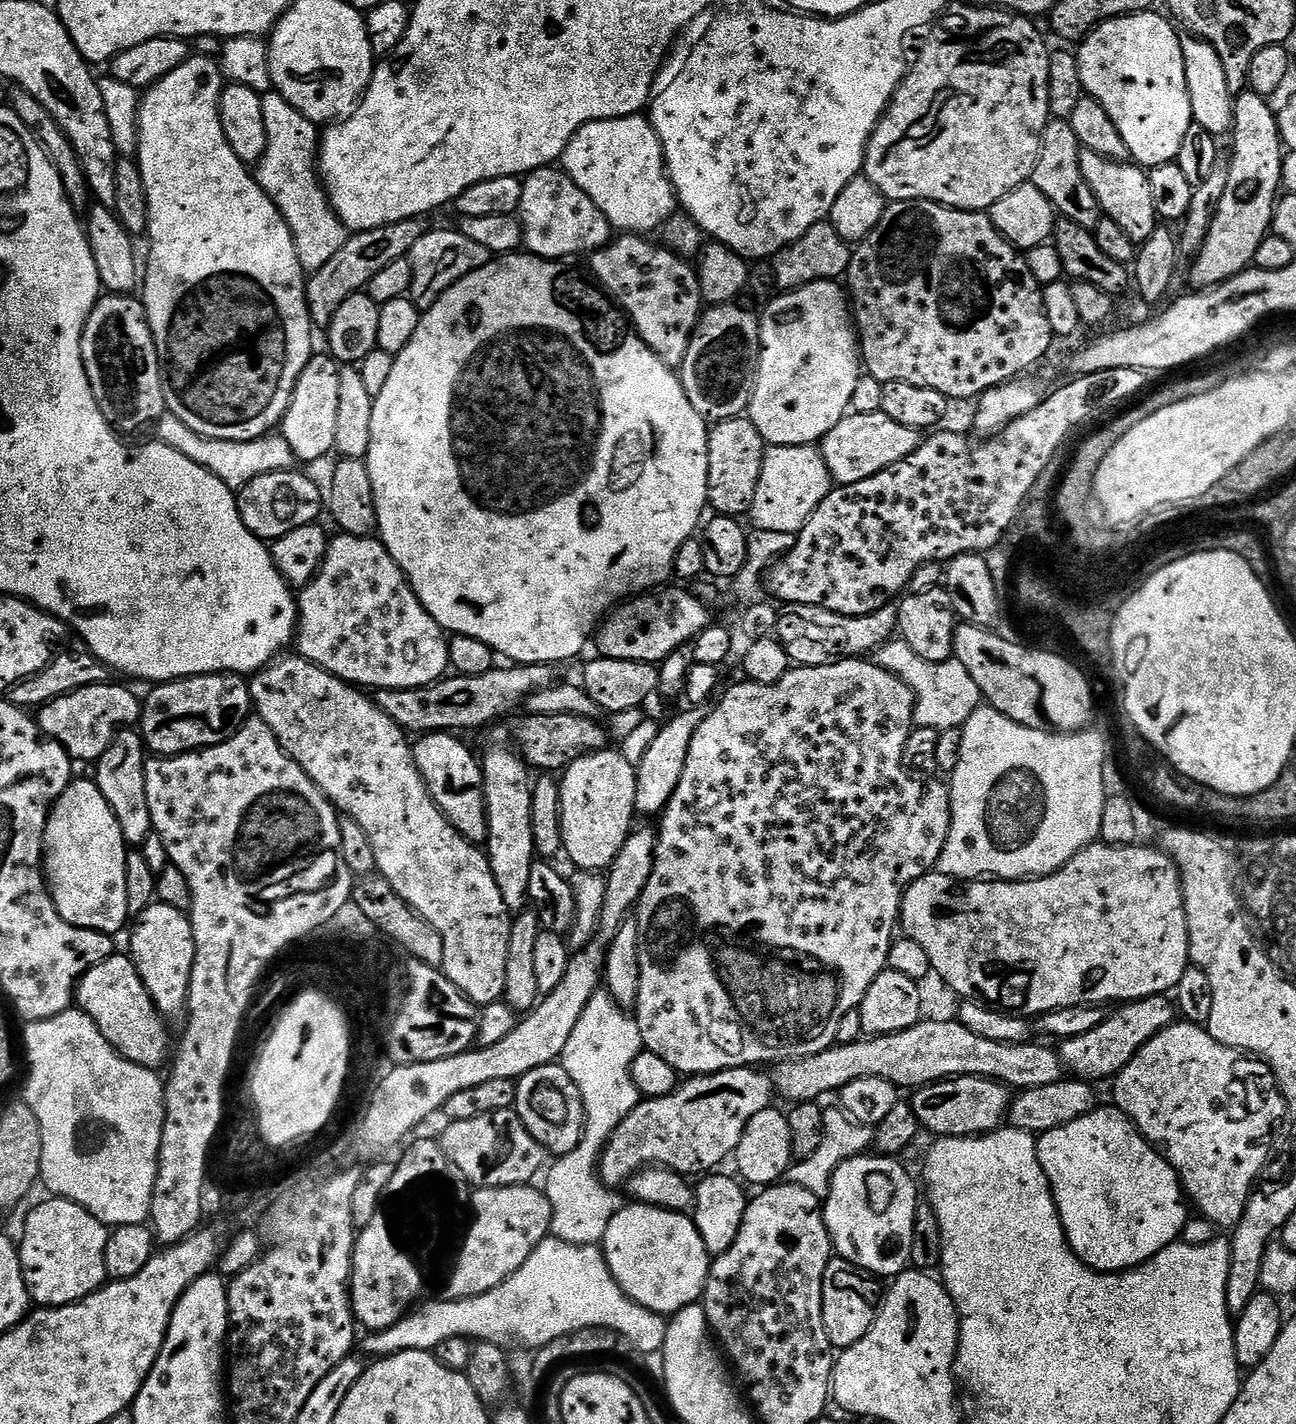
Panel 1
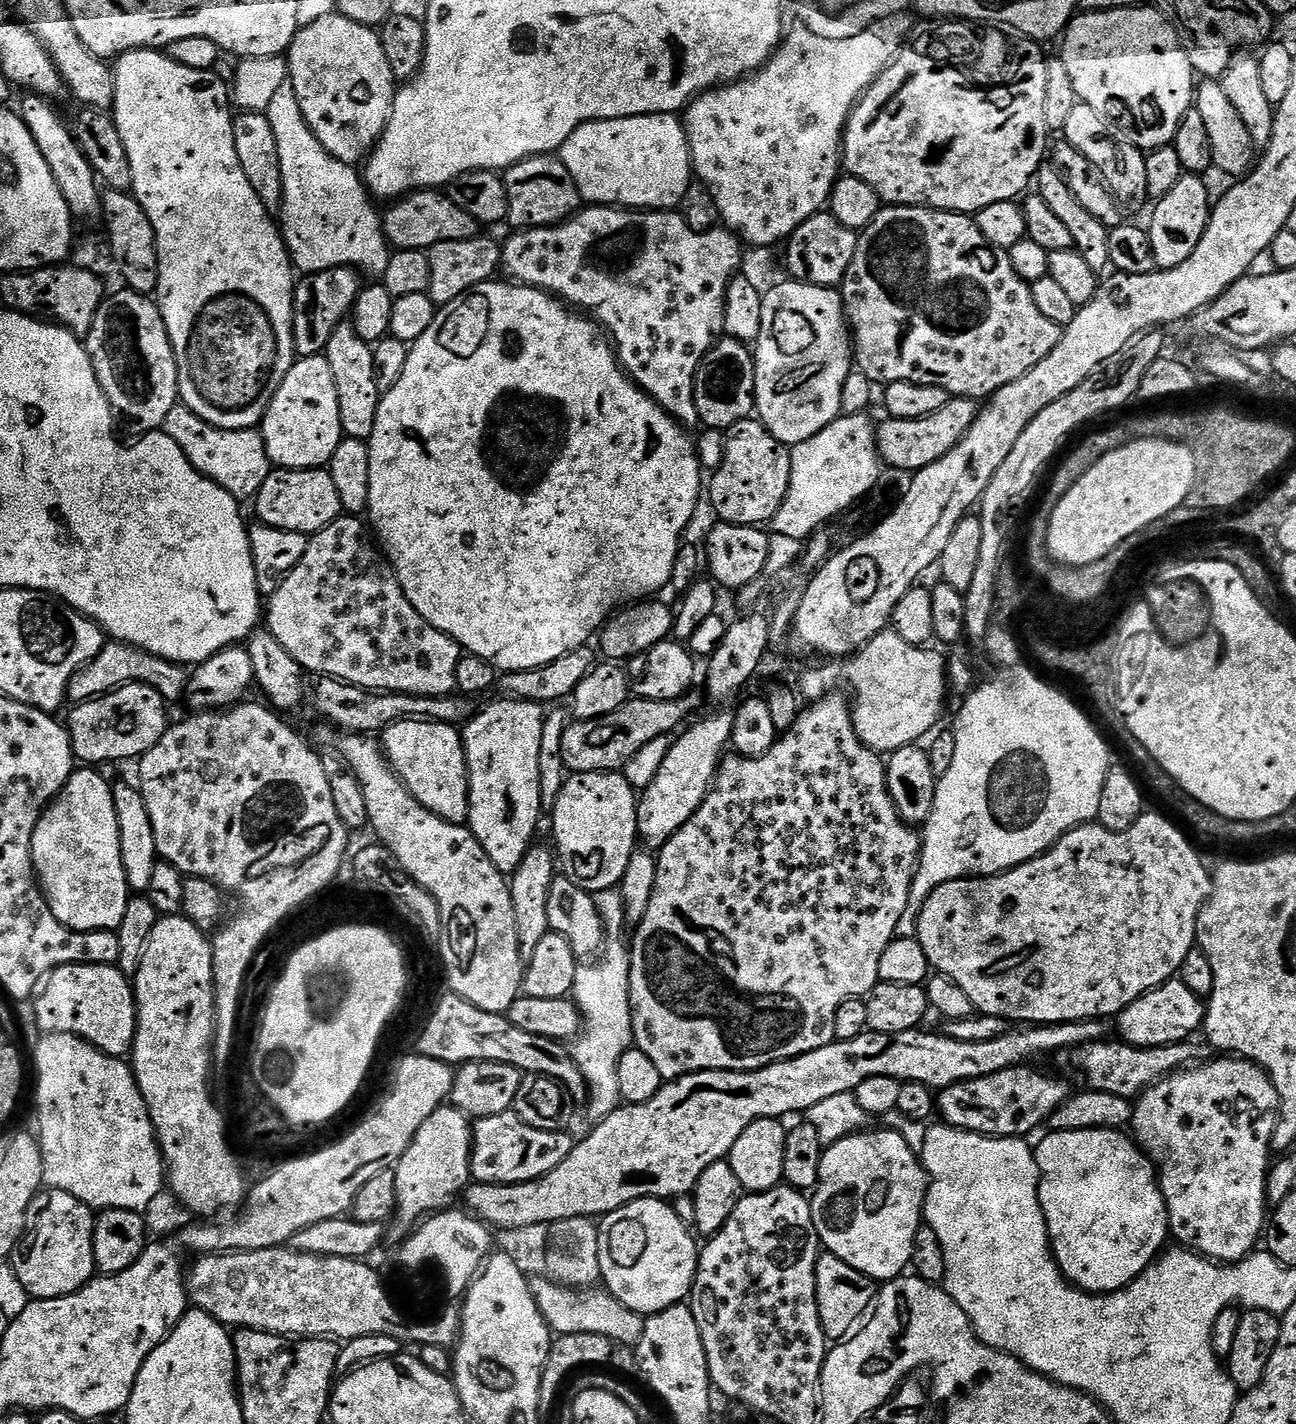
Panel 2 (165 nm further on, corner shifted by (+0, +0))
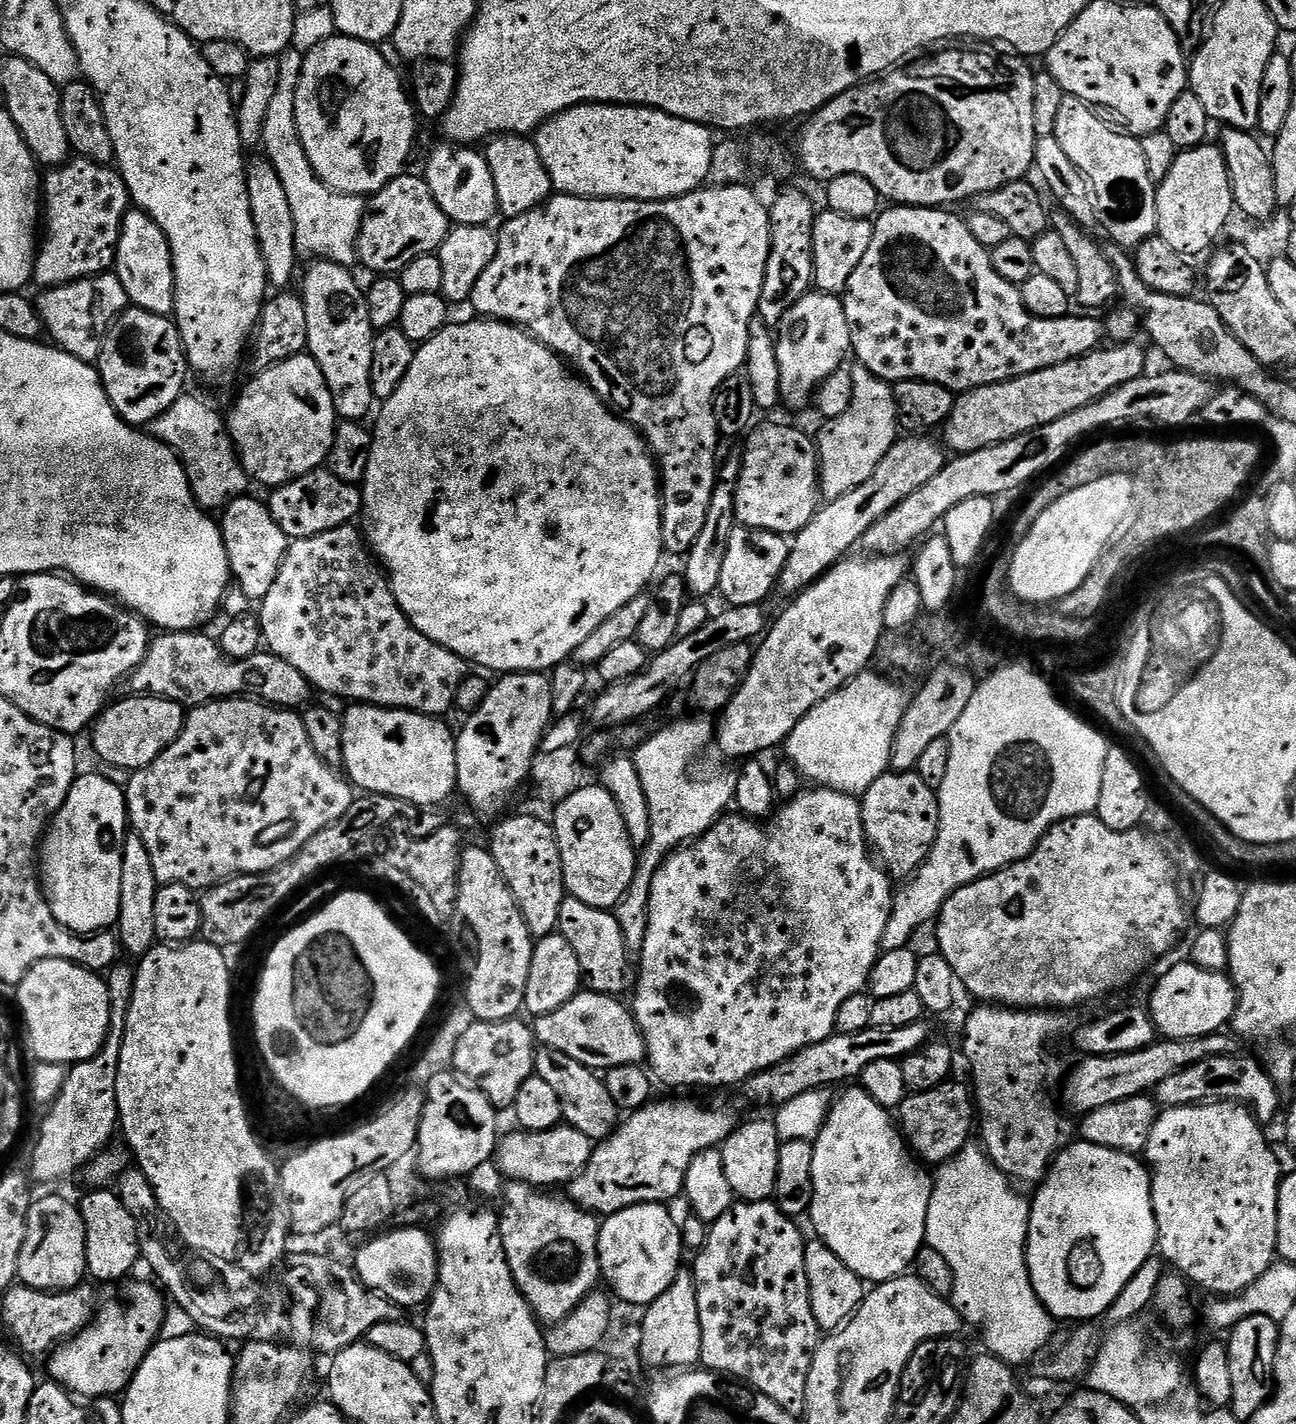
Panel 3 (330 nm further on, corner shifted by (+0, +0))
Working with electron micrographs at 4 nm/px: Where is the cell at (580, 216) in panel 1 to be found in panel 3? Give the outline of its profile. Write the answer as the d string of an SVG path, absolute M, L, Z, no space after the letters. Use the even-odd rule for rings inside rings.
M493 136L483 145L482 154L490 166L490 178L494 178L496 206L501 217L510 220L518 218L545 203L553 195L550 174L546 166L542 166L542 158L535 143L528 136Z

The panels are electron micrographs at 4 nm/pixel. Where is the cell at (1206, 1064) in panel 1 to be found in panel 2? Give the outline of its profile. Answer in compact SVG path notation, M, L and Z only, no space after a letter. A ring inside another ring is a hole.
M1243 1058L1220 1059L1224 1060L1210 1061L1211 1059L1209 1059L1207 1062L1200 1062L1181 1071L1172 1072L1164 1080L1159 1080L1154 1086L1147 1088L1135 1101L1132 1109L1130 1132L1140 1151L1152 1161L1155 1167L1156 1175L1160 1181L1160 1189L1168 1207L1168 1226L1171 1239L1173 1241L1176 1239L1180 1243L1177 1245L1183 1246L1185 1249L1207 1256L1209 1260L1235 1264L1238 1260L1251 1257L1254 1249L1259 1245L1256 1243L1259 1240L1261 1243L1262 1233L1266 1228L1266 1201L1268 1198L1268 1173L1270 1171L1268 1156L1270 1157L1272 1135L1276 1129L1276 1121L1280 1111L1280 1099L1278 1098L1278 1090L1274 1090L1272 1080L1266 1075L1263 1068L1259 1068L1251 1060Z

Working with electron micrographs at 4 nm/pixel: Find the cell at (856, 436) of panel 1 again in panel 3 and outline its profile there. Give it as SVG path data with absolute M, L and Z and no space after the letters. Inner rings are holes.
M1120 342L1115 346L1108 347L1112 348L1104 346L1097 351L1089 352L1086 356L1079 356L1076 360L1062 362L1058 366L1050 366L1046 370L1038 370L1034 374L1019 376L1001 384L982 386L957 395L956 405L953 406L952 413L949 414L942 425L945 440L943 440L943 443L949 449L952 447L953 453L963 454L982 450L986 446L994 446L998 442L1006 442L1018 434L1026 434L1038 426L1046 426L1098 398L1102 398L1107 392L1112 392L1117 388L1118 385L1145 375L1144 352L1136 345L1136 342Z

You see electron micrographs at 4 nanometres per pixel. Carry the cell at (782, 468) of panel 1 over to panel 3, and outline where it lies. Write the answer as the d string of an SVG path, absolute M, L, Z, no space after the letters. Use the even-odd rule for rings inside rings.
M859 366L853 367L851 373L854 394L850 406L838 418L827 421L820 436L815 437L816 453L820 455L820 495L825 501L842 498L842 494L862 486L898 439L893 385Z

